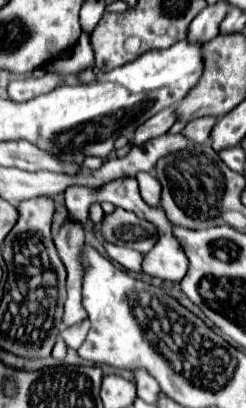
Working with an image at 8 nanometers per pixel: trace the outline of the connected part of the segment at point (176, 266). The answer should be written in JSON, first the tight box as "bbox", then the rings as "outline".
{"bbox":[143,209,189,281],"outline":[[[149,209],[149,215],[161,215],[161,235],[155,249],[143,261],[143,273],[165,281],[181,281],[189,261],[179,241],[173,237],[173,225],[161,209]]]}

